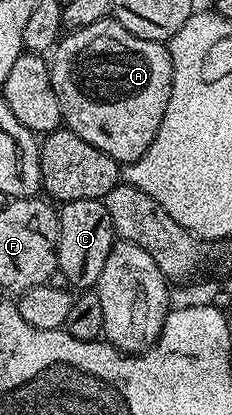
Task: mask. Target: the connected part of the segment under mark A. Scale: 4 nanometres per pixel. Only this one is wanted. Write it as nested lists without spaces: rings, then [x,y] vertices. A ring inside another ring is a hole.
[[[108,18],[93,22],[93,26],[68,31],[54,49],[49,67],[51,85],[61,106],[62,123],[73,134],[77,134],[77,138],[89,142],[89,146],[98,152],[109,154],[109,158],[113,158],[120,166],[132,164],[141,158],[141,154],[145,154],[145,150],[149,150],[165,118],[173,86],[173,62],[166,43],[137,38],[137,34],[129,34],[125,26]]]

